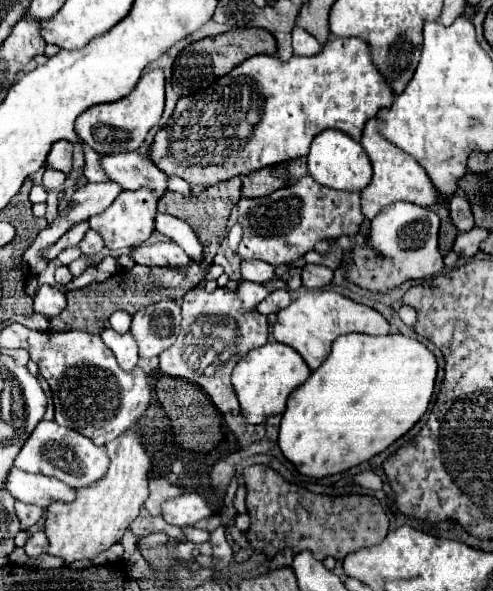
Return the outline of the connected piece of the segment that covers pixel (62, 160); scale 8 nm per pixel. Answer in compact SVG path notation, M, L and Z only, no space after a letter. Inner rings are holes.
M58 140L52 144L52 150L48 152L46 164L60 170L60 172L70 172L72 168L72 144L68 140Z

